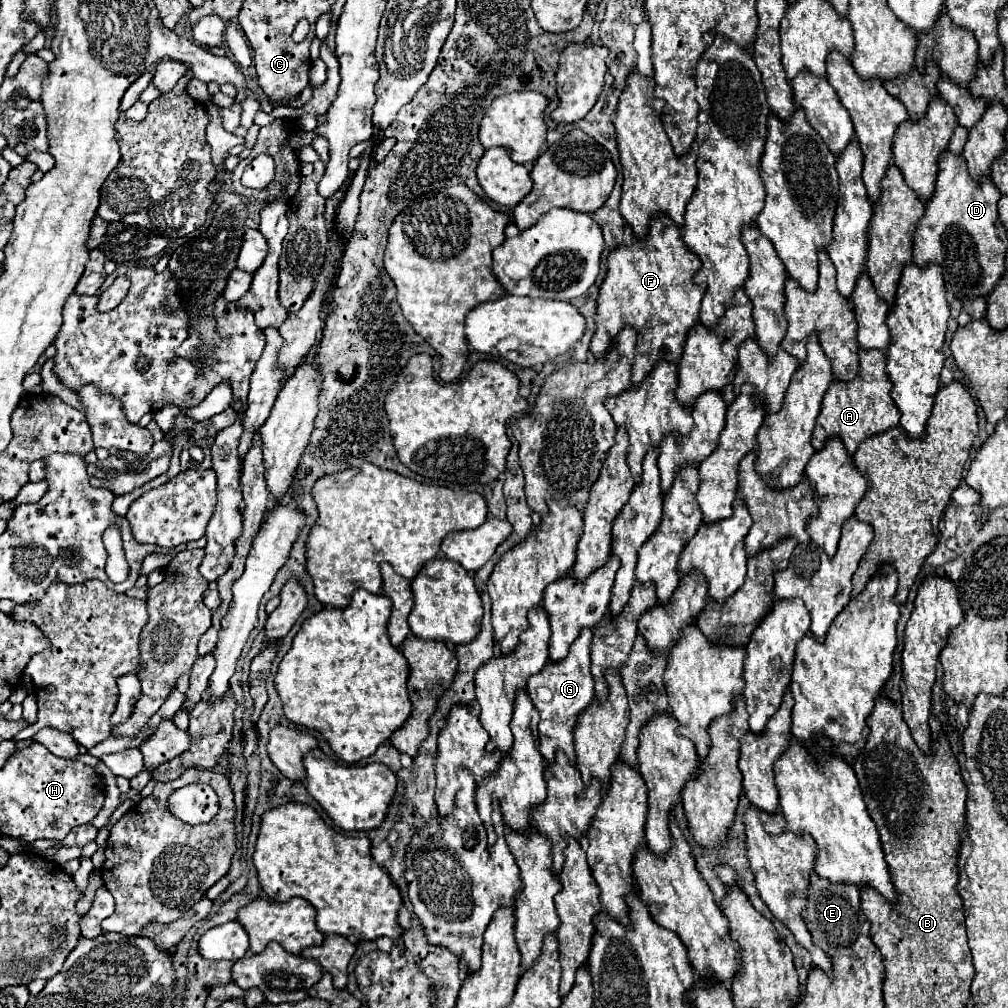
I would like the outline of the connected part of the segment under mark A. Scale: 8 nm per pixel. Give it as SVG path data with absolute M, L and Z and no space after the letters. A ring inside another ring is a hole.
M861 349L859 365L861 365L859 375L851 383L833 381L827 395L823 397L821 413L817 417L817 425L815 425L813 439L811 439L811 445L815 451L821 451L823 445L827 443L827 439L839 437L843 441L849 457L853 457L853 453L857 451L861 441L865 441L871 435L885 433L899 425L901 413L891 399L893 383L885 371L885 365L887 365L885 353L877 353L877 349L873 349L873 351Z

